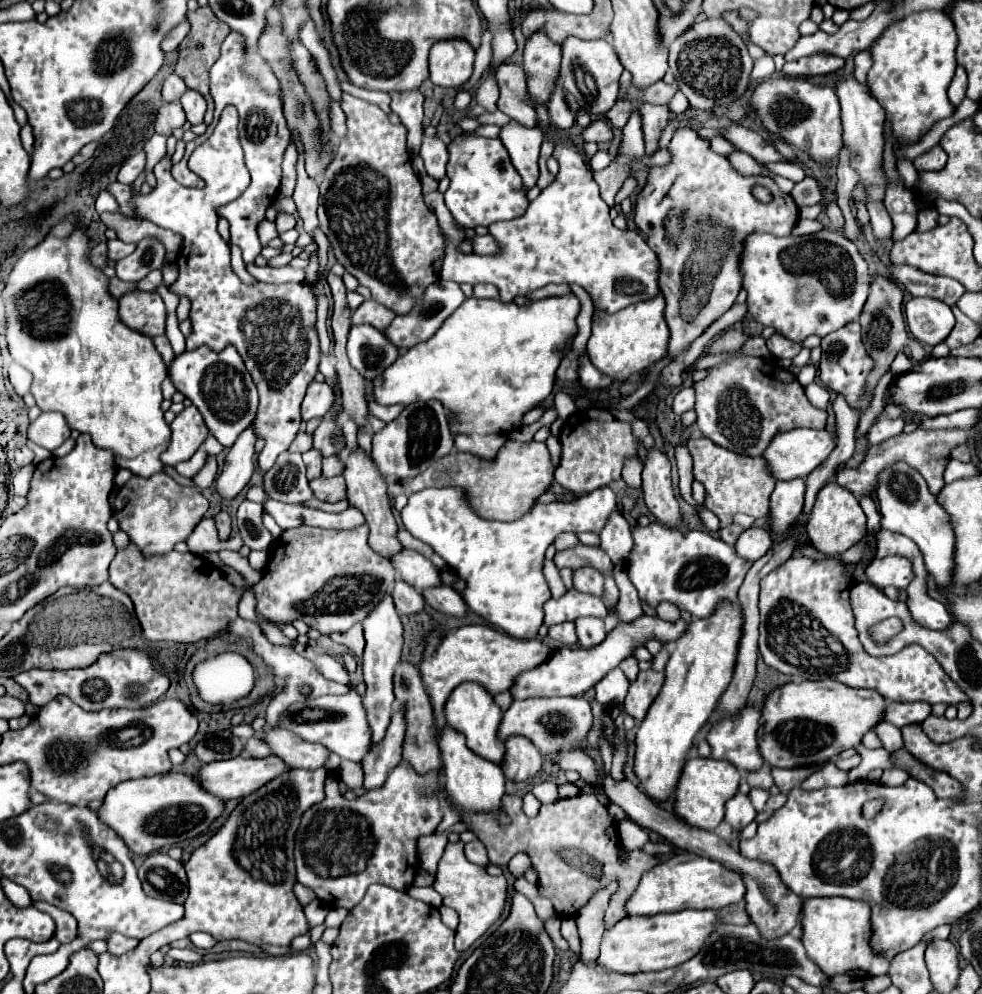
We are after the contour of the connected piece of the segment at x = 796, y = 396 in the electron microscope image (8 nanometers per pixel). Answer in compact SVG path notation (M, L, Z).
M730 357L712 367L708 377L694 387L696 425L702 435L740 455L762 457L774 435L798 427L824 429L826 425L826 411L816 409L806 399L804 387L798 383L796 375L758 357Z

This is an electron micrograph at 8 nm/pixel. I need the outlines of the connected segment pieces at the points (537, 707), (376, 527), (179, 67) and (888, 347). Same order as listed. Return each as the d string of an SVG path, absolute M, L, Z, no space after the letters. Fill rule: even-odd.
M552 697L552 699L526 699L526 701L514 701L510 709L502 715L498 737L500 741L506 741L512 735L522 735L530 739L538 751L546 757L552 751L566 747L566 745L584 745L588 731L592 727L592 713L588 701L582 697Z
M354 451L352 455L346 457L346 471L344 471L344 479L346 479L346 493L348 493L348 503L356 509L360 509L364 513L364 519L370 527L370 547L374 551L378 551L384 557L390 557L392 553L402 551L400 541L396 539L398 527L394 521L394 515L390 511L390 501L388 501L388 485L386 485L386 477L378 471L378 467L374 465L374 461L362 451Z
M198 7L196 11L192 11L192 29L190 29L190 35L186 35L186 39L180 43L178 47L178 63L176 63L176 73L184 79L184 83L190 87L190 89L196 89L200 91L207 101L206 119L204 123L210 125L213 121L214 102L210 97L210 77L208 77L208 71L210 67L216 63L216 59L220 56L220 45L222 41L226 39L226 35L230 33L230 27L226 27L226 23L222 23L212 11L210 7Z
M874 277L872 289L868 295L868 301L864 305L864 311L860 315L860 325L862 325L862 339L864 345L870 353L870 357L876 361L874 371L870 373L868 383L876 385L878 379L890 369L894 357L898 351L902 351L908 345L908 333L906 333L906 323L902 315L902 289L888 277Z

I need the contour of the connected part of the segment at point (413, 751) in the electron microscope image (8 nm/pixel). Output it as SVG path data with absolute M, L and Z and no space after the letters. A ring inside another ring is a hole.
M400 661L394 673L394 695L396 701L404 707L406 711L406 741L404 741L404 761L408 761L416 773L426 775L430 771L442 771L442 761L440 761L440 751L438 751L438 741L436 741L436 729L434 729L434 717L432 717L432 705L426 695L424 683L418 675L418 669L406 661Z

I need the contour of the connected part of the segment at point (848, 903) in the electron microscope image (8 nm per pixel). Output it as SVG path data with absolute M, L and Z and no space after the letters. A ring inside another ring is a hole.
M814 897L802 909L806 955L828 975L874 977L888 973L888 959L870 947L870 903L846 897Z

